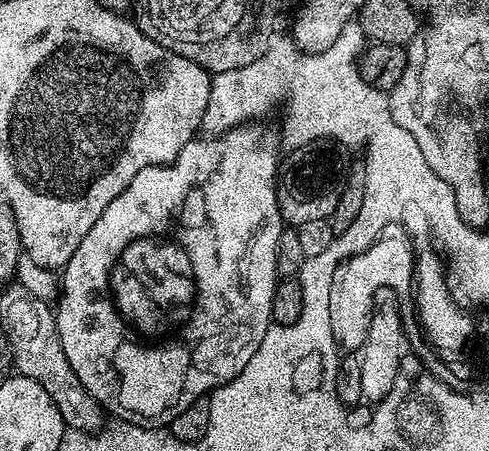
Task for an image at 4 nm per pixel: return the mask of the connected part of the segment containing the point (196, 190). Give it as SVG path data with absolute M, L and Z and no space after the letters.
M244 125L231 128L222 135L195 137L183 145L173 163L155 165L135 173L131 185L127 185L127 189L123 189L123 193L103 209L103 217L91 225L87 237L79 241L79 249L71 253L71 261L67 261L60 272L55 314L63 353L67 353L67 361L83 389L87 389L87 393L91 393L91 397L95 397L97 404L114 420L140 427L168 428L172 420L197 399L206 398L218 387L239 377L239 373L243 373L243 365L255 357L255 349L259 349L263 333L267 333L273 323L273 298L279 282L275 253L283 230L281 210L277 204L277 173L283 155L283 140L276 126L257 126L261 125Z

